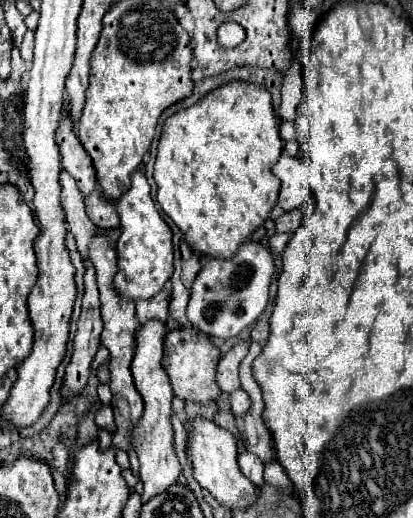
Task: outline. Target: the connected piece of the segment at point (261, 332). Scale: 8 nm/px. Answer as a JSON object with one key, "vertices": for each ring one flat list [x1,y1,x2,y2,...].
{"vertices":[[257,321,253,331,251,331,251,341,257,341,263,347,265,341,267,341,267,335,269,335,269,323,267,321]]}

